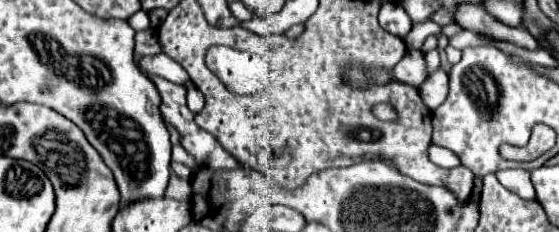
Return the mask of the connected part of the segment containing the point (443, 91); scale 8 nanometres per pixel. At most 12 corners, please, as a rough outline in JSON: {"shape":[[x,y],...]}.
{"shape":[[440,66],[418,88],[435,110],[447,98],[448,74]]}

